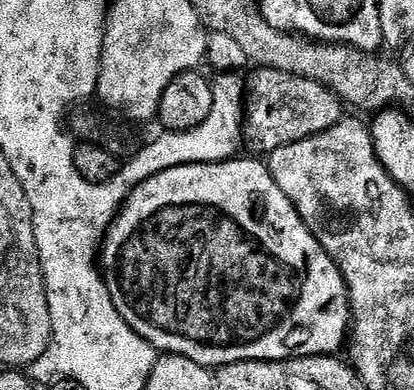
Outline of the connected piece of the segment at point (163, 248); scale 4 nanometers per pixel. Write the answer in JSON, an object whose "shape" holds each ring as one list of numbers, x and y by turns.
{"shape":[[237,156,237,157,234,157,234,158,233,158,233,159,232,159,232,160,230,160,230,161,227,161,227,162,201,162,201,163,199,163,199,165,198,165,198,166,176,166,176,167,175,167,175,168,167,168,167,169,166,169,166,170,164,170,164,171,163,171,163,172,159,172,159,173,158,173,158,174,156,174,156,175,155,175,155,176,151,176,151,177,150,177,150,178,148,178,148,180,147,180,147,181,146,181,146,182,137,182,137,183,136,183,136,185,134,185,134,187,135,187,135,188,134,188,134,190,133,190,133,191,132,191,132,190,131,190,131,189,130,189,130,190,129,190,129,191,128,191,128,194,127,194,127,197,126,197,126,199,125,199,125,201,124,201,124,203,123,203,123,205,122,205,122,207,121,207,121,209,120,209,120,211,119,211,119,213,118,213,118,215,117,215,117,217,116,217,116,218,114,218,114,219,113,219,113,221,112,221,112,222,110,222,110,224,109,224,109,228,108,228,108,230,106,230,106,232,105,232,105,236,104,236,104,239,103,239,103,241,102,241,102,243,101,243,101,245,100,245,100,247,99,247,99,269,100,269,100,271,101,271,101,273,102,273,102,275,103,275,103,277,104,277,104,280,105,280,105,287,107,287,107,288,108,288,108,289,109,289,109,294,110,294,110,295,111,295,111,296,112,296,112,298,113,298,113,302,114,302,114,303,115,303,115,305,116,305,116,306,117,306,117,310,118,310,118,312,119,312,119,313,121,313,121,319,123,319,123,321,124,321,124,322,126,322,126,323,127,323,127,324,128,324,128,326,129,326,129,327,131,327,131,329,132,329,132,330,134,330,134,331,135,331,135,332,136,332,136,333,137,333,137,335,139,335,139,336,140,336,140,337,141,337,141,338,142,338,142,339,143,339,143,341,144,341,144,342,148,342,148,343,149,343,149,344,150,344,150,345,151,345,151,346,152,346,152,347,153,347,153,349,154,349,154,351,157,351,157,352,161,352,161,350,166,350,166,352,167,352,167,353,169,353,169,354,166,354,166,355,169,355,169,356,176,356,176,357,177,357,177,358,178,358,178,359,181,359,181,360,186,360,186,359,185,359,185,358,190,358,190,360,191,360,191,361,193,361,193,362,194,362,194,364,195,364,195,365,197,365,197,368,205,368,205,367,201,367,201,366,213,366,213,367,212,367,212,368,220,368,220,367,223,367,223,366,230,366,230,365,231,365,231,364,235,364,235,363,236,363,236,362,287,362,287,361,290,361,290,360,317,360,317,359,313,359,313,358,317,358,317,357,319,357,319,356,320,356,320,354,333,354,333,353,335,353,335,352,336,352,336,350,337,350,337,349,339,349,339,348,340,348,340,346,341,346,341,345,343,345,343,344,344,344,344,342,345,342,345,345,346,345,346,342,347,342,347,335,348,335,348,334,349,334,349,333,350,333,350,330,351,330,351,311,350,311,350,309,349,309,349,290,348,290,348,288,346,288,346,287,345,287,345,277,343,277,343,275,342,275,342,274,341,274,341,271,340,271,340,270,338,270,338,269,337,269,337,263,336,263,336,262,334,262,334,261,333,261,333,259,332,259,332,258,330,258,330,256,329,256,329,254,328,254,328,253,327,253,327,251,326,251,326,250,324,250,324,249,323,249,323,247,321,247,321,246,320,246,320,244,318,244,318,242,317,242,317,237,316,237,316,236,314,236,314,235,313,235,313,233,312,233,312,232,310,232,310,231,309,231,309,230,308,230,308,228,306,228,306,227,305,227,305,222,304,222,304,220,302,220,302,219,301,219,301,217,300,217,300,216,299,216,299,212,298,212,298,211,297,211,297,209,296,209,296,207,295,207,295,206,293,206,293,205,292,205,292,204,291,204,291,200,290,200,290,199,289,199,289,198,288,198,288,197,287,197,287,196,286,196,286,195,285,195,285,193,283,193,283,191,282,191,282,190,281,190,281,189,280,189,280,187,278,187,278,186,277,186,277,185,276,185,276,184,275,184,275,180,274,180,274,179,273,179,273,178,272,178,272,176,271,176,271,175,270,175,270,174,269,174,269,167,268,167,268,165,266,165,266,163,265,163,265,162,264,162,264,161,261,161,261,162,256,162,256,160,255,160,255,159,253,159,253,158,241,158,241,157,242,157,242,156]]}

